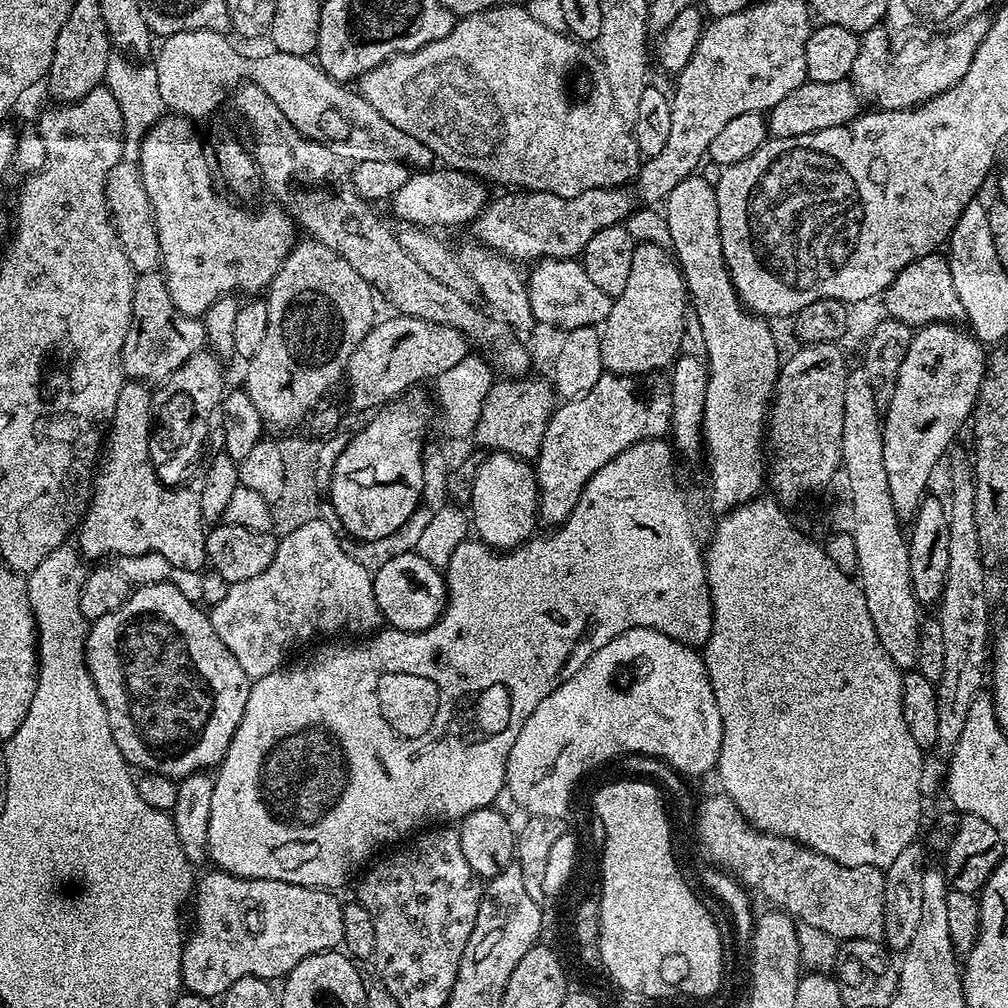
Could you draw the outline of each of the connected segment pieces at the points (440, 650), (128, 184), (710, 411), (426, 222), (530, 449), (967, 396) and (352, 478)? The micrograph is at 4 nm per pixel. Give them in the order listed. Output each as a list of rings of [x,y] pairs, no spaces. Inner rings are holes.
[[[667,439],[639,440],[592,475],[572,513],[563,524],[549,531],[552,532],[549,536],[533,535],[531,540],[511,550],[490,548],[479,538],[463,540],[447,564],[448,602],[434,626],[421,632],[380,630],[361,639],[364,640],[361,644],[328,644],[318,649],[305,664],[271,672],[255,681],[248,689],[242,722],[238,730],[234,730],[224,761],[214,772],[208,842],[211,863],[216,863],[213,865],[219,871],[235,876],[336,890],[363,860],[373,859],[375,848],[403,841],[407,832],[423,829],[428,819],[436,820],[432,822],[459,822],[474,810],[497,803],[496,795],[506,788],[506,762],[510,746],[514,746],[514,738],[518,738],[518,730],[522,730],[524,719],[534,714],[538,702],[542,702],[542,698],[546,698],[546,694],[553,692],[560,683],[566,672],[564,667],[579,640],[578,656],[581,661],[590,658],[594,650],[606,646],[610,638],[631,628],[653,628],[683,644],[707,645],[712,633],[712,592],[708,588],[706,544],[703,539],[700,541],[700,524],[688,505],[688,496],[676,481],[675,459],[673,445]]]
[[[123,159],[118,162],[118,166],[110,170],[106,178],[106,202],[122,250],[126,258],[130,258],[133,268],[137,273],[157,271],[161,267],[161,262],[156,223],[150,206],[150,198],[146,198],[146,186],[142,184],[142,174],[137,161]]]
[[[693,174],[686,177],[674,190],[670,190],[666,201],[666,215],[670,226],[672,248],[676,253],[678,262],[684,271],[685,280],[688,283],[690,298],[694,307],[694,314],[699,317],[702,326],[702,336],[704,338],[706,363],[708,366],[708,385],[706,386],[706,410],[704,411],[704,448],[706,456],[708,452],[708,484],[712,487],[712,504],[717,508],[717,513],[723,514],[736,507],[737,504],[745,504],[748,500],[755,500],[761,495],[760,487],[766,484],[766,417],[770,407],[770,401],[774,395],[776,380],[780,377],[780,366],[782,363],[782,353],[776,348],[774,338],[771,334],[769,321],[763,316],[757,316],[744,307],[736,294],[736,287],[732,285],[732,275],[728,272],[728,267],[722,254],[722,238],[720,237],[720,219],[718,218],[718,198],[711,179],[703,180],[700,174]]]
[[[436,166],[431,170],[416,170],[409,175],[406,186],[398,190],[390,201],[394,215],[404,224],[415,224],[417,228],[441,230],[452,228],[455,224],[471,225],[484,205],[489,203],[490,195],[485,181],[451,166]]]
[[[500,378],[493,383],[491,390],[482,402],[481,417],[478,418],[474,433],[481,449],[489,453],[508,452],[521,460],[535,461],[546,434],[548,419],[554,411],[554,388],[547,379]]]
[[[952,322],[925,324],[915,329],[898,382],[882,412],[882,458],[894,510],[900,518],[915,517],[920,501],[929,491],[928,479],[956,431],[969,423],[982,386],[986,348],[971,331]]]
[[[400,398],[376,414],[337,454],[332,472],[331,511],[336,513],[339,527],[360,540],[384,540],[394,535],[411,518],[423,494],[424,431],[428,428],[423,406]]]

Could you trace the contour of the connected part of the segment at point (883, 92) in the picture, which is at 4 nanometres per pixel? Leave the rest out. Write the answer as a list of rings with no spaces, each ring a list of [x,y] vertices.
[[[987,15],[970,18],[962,26],[936,34],[929,44],[916,44],[895,56],[888,49],[888,36],[883,27],[871,28],[860,36],[858,58],[854,58],[851,83],[869,105],[880,110],[893,108],[915,108],[923,106],[927,100],[950,90],[970,70],[974,54],[986,38],[990,23]]]

